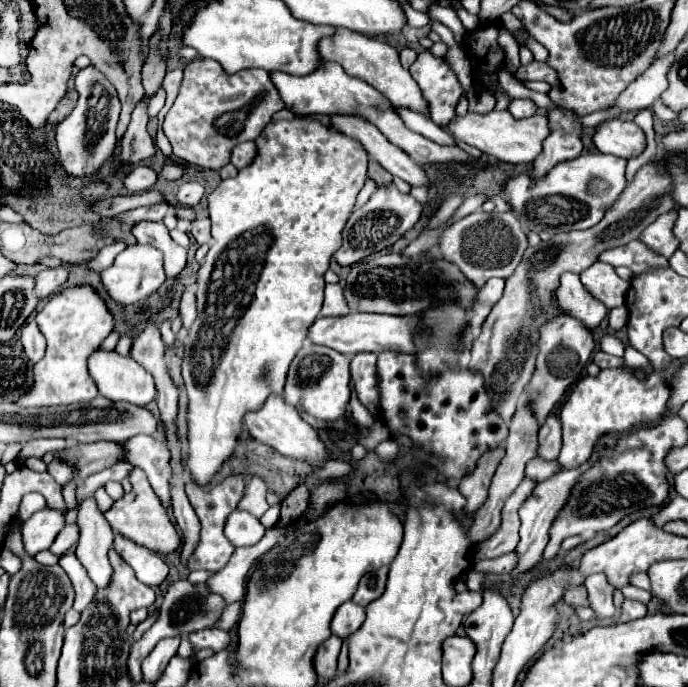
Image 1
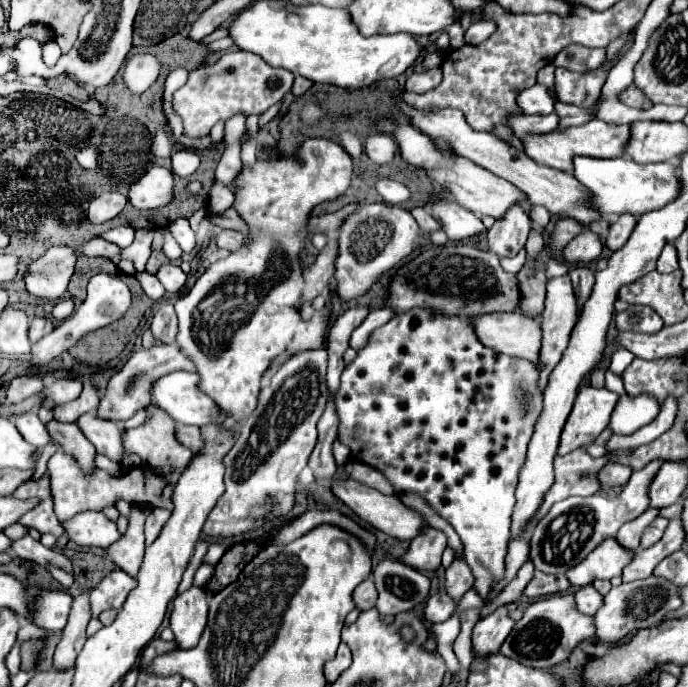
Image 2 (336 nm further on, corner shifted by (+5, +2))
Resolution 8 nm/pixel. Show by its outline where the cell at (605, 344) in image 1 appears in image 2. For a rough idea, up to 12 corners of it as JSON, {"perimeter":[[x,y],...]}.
{"perimeter":[[625,348],[611,358],[609,370],[617,376],[631,364],[633,354]]}

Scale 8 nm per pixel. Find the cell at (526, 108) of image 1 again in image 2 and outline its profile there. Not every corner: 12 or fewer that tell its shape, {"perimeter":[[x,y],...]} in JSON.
{"perimeter":[[535,84],[519,94],[525,114],[551,114],[555,98]]}

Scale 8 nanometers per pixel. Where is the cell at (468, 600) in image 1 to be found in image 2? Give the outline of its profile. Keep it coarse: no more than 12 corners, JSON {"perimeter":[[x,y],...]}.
{"perimeter":[[437,592],[423,608],[423,620],[445,622],[455,610],[455,602]]}

